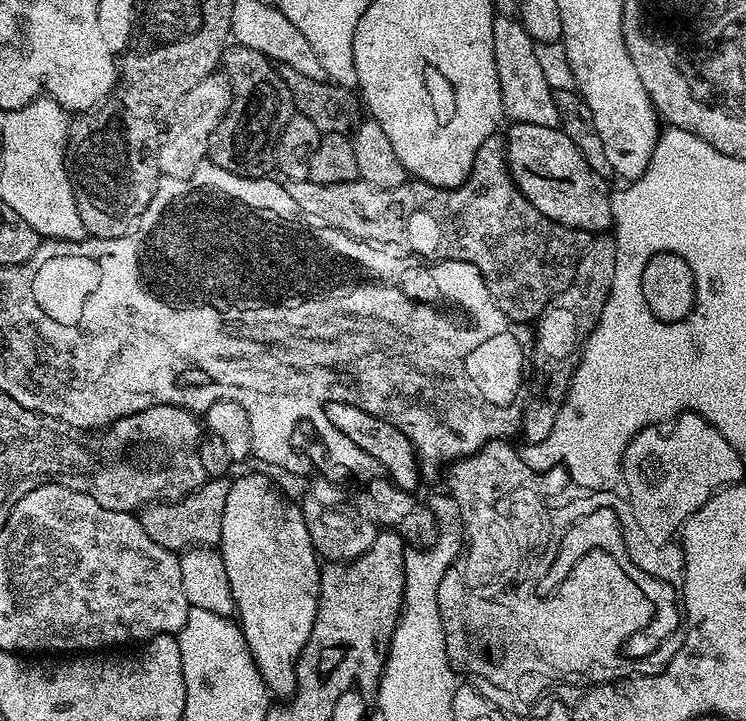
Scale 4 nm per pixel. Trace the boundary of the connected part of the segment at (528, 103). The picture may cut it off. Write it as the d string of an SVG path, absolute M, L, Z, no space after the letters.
M497 15L492 25L494 26L494 62L502 90L505 117L518 124L557 127L560 119L556 93L546 84L545 75L542 74L541 64L538 63L535 53L536 44L530 38L530 34L526 34L519 19L513 17L511 20L508 16Z

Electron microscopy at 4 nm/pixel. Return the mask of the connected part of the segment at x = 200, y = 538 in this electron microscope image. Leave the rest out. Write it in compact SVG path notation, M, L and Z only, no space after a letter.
M208 478L202 487L195 488L188 496L171 502L145 504L139 509L138 519L142 530L158 542L158 546L180 554L193 546L216 546L222 534L222 509L226 506L229 481L224 478Z

